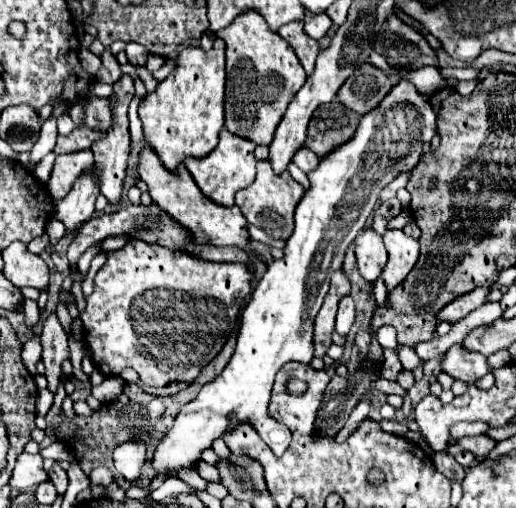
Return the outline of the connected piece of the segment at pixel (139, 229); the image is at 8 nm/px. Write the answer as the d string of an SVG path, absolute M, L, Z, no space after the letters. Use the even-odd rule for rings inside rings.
M150 203L150 205L128 205L128 207L124 207L124 209L116 211L116 213L104 213L104 215L92 217L80 227L76 239L68 247L72 279L74 281L80 279L80 275L76 273L76 261L82 257L82 253L88 247L104 241L106 237L118 237L118 235L126 235L130 239L140 239L140 241L146 241L146 243L158 243L158 245L164 245L164 247L170 247L170 249L178 249L178 251L182 251L186 245L194 245L194 241L190 239L190 233L178 221L174 221L164 209L160 209L156 203Z

